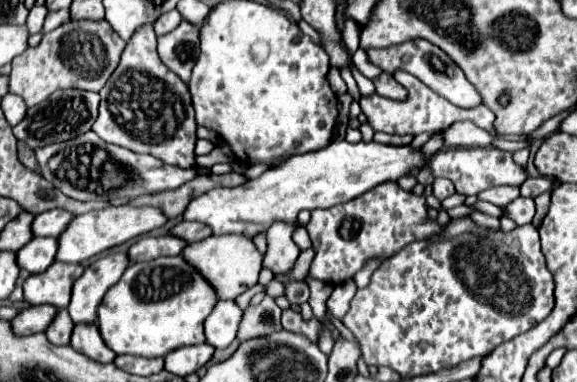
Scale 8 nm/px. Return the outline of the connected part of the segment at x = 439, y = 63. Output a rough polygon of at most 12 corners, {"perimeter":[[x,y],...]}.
{"perimeter":[[423,38],[367,48],[383,72],[405,70],[461,108],[481,104],[463,70]]}

